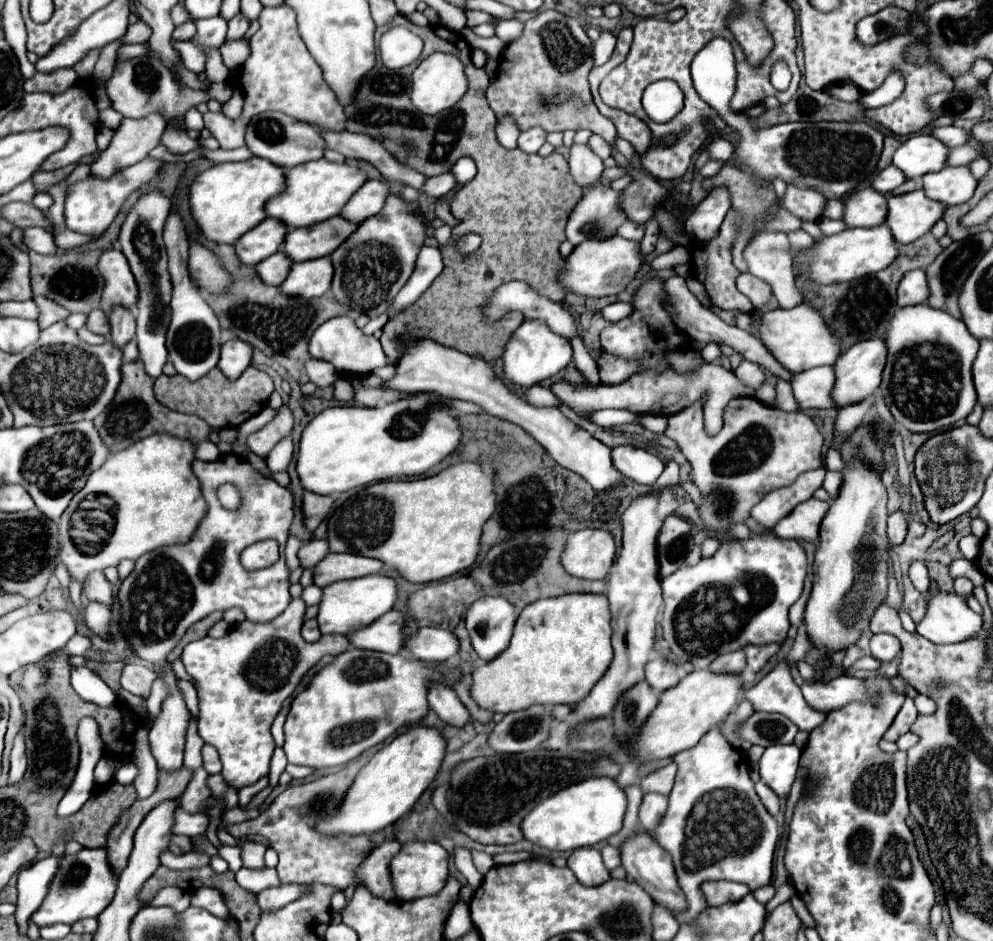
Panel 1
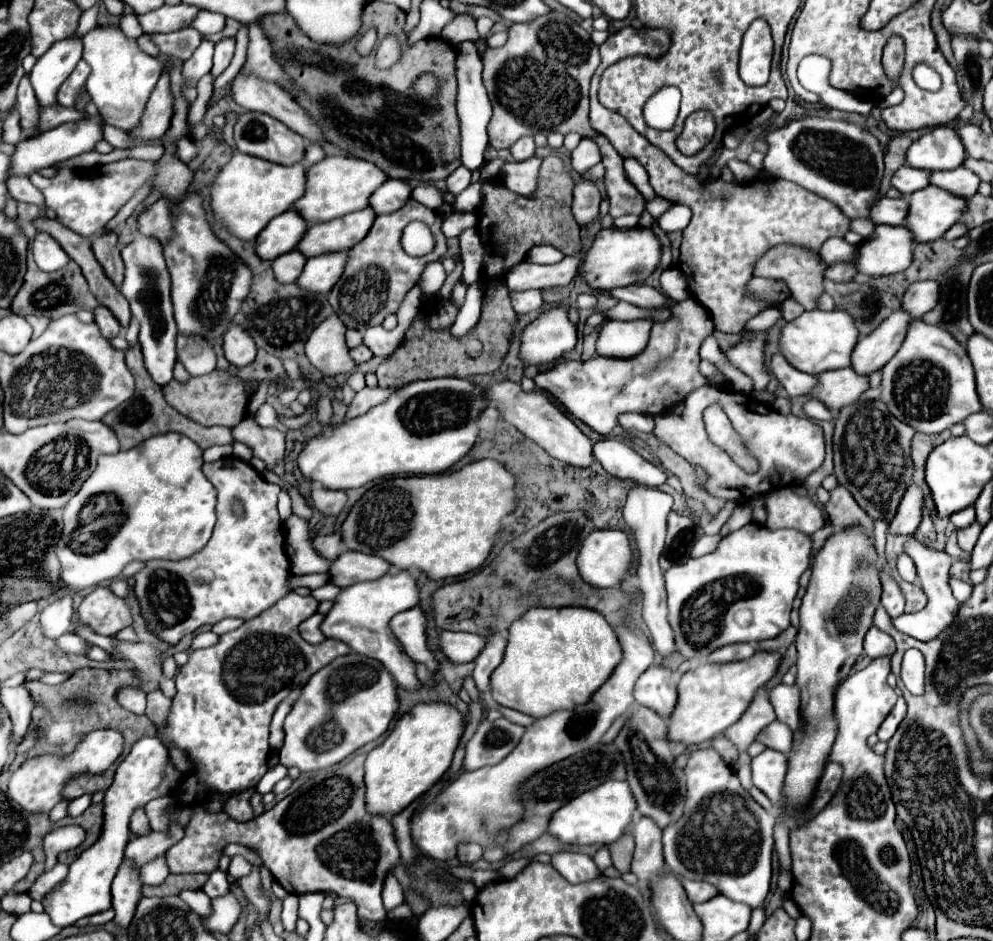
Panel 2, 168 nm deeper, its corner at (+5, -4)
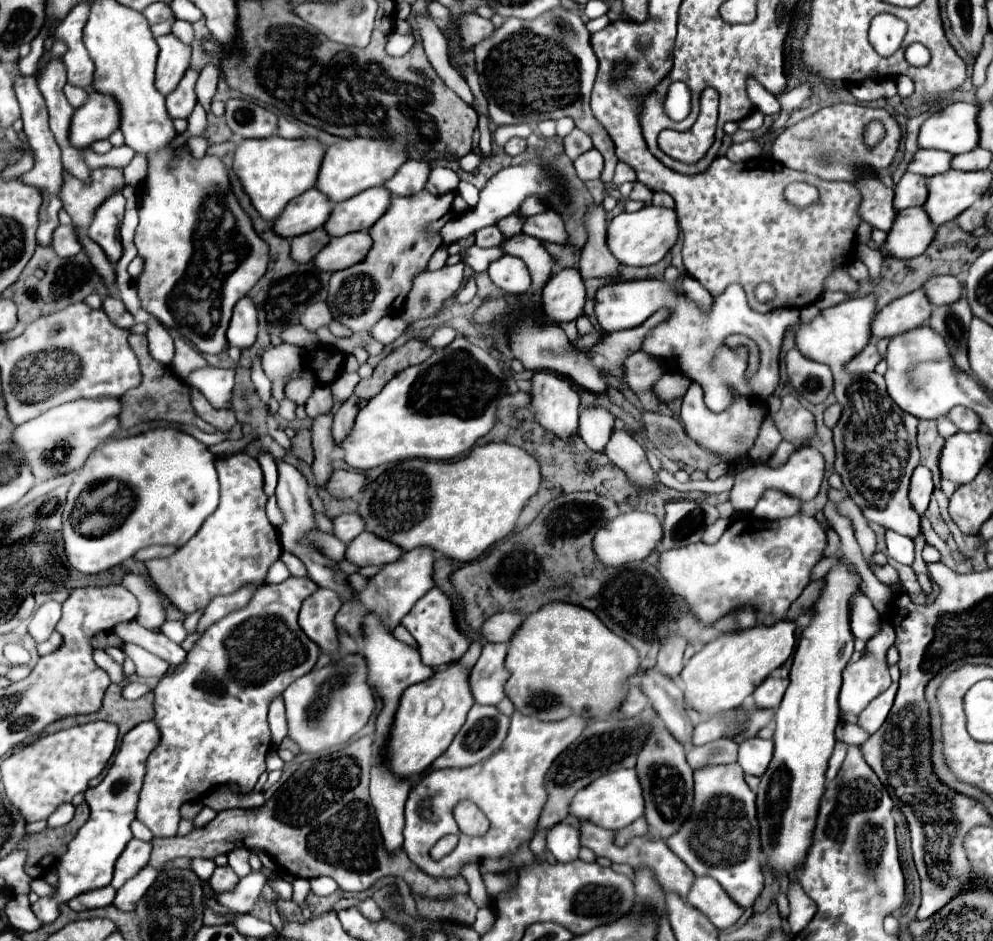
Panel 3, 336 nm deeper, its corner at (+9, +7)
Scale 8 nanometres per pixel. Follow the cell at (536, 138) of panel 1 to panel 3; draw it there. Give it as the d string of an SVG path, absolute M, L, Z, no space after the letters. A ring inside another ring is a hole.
M513 137L513 139L509 139L509 141L505 143L505 151L507 151L509 155L519 155L519 153L525 151L525 147L527 147L527 141L521 139L521 137Z

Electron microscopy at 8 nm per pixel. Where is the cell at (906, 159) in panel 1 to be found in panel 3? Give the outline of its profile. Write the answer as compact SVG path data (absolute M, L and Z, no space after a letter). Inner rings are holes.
M951 103L933 113L919 131L921 149L941 149L951 155L961 155L977 147L977 105Z

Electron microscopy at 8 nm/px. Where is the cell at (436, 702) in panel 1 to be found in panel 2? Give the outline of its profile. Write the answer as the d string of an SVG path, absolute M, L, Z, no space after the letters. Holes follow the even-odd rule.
M401 570L397 574L385 574L379 580L359 582L345 588L337 596L331 612L325 616L321 624L321 632L327 638L345 642L353 652L367 658L375 658L381 664L385 664L385 668L397 680L397 686L405 690L417 690L421 688L421 682L415 676L415 662L403 652L403 646L399 644L399 640L389 628L389 622L395 614L405 612L417 604L419 604L417 576L413 576L407 570Z

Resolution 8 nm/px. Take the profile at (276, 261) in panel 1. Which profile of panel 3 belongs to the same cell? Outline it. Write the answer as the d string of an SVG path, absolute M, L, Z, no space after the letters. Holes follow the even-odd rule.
M315 229L291 239L291 259L297 263L309 263L319 249L329 243L329 235L323 229Z

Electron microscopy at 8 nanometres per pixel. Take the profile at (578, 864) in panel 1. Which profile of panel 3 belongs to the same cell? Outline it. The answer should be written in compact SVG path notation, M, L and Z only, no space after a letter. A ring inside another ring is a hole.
M559 823L547 833L547 849L561 863L575 861L579 857L579 833L573 827Z

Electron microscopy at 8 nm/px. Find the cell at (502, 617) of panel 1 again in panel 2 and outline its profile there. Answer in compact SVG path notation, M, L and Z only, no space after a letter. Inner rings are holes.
M491 634L487 646L483 648L483 652L479 654L479 658L475 660L475 670L473 670L473 680L477 684L477 690L481 694L487 694L491 690L491 674L493 670L503 662L503 654L505 654L505 638L503 634Z

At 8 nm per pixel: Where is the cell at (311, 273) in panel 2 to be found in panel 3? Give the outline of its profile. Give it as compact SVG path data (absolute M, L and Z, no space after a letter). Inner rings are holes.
M357 231L357 233L347 233L343 237L333 237L327 247L323 247L313 263L321 271L335 273L339 269L347 269L359 261L361 257L367 255L367 249L371 247L371 237L367 231Z

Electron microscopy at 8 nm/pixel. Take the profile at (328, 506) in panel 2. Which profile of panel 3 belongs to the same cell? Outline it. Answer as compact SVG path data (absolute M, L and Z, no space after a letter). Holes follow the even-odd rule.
M333 471L329 481L325 483L325 489L329 495L337 499L355 497L365 485L365 477L357 471Z

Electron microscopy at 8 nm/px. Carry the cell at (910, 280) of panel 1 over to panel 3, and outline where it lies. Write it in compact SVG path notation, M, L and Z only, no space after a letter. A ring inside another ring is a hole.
M937 275L931 277L927 283L923 283L923 293L931 301L931 305L947 305L951 301L957 301L961 297L961 283L953 275Z

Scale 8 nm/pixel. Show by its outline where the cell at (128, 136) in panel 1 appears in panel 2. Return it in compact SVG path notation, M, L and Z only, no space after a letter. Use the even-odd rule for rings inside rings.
M169 66L165 68L165 72L161 74L149 102L143 114L143 120L139 124L137 130L133 130L131 134L137 138L161 138L169 124L171 124L171 116L173 116L173 92L171 92L171 80L169 80Z

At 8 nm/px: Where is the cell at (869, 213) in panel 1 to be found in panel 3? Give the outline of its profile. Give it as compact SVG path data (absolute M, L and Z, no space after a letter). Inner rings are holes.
M907 171L893 191L895 191L893 207L897 211L907 209L907 207L921 207L927 197L927 177L919 177Z

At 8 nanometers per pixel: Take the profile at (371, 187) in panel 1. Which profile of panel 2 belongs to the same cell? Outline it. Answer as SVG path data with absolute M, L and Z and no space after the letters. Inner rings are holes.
M387 180L383 186L379 186L373 192L369 206L377 214L395 212L395 210L403 208L403 204L407 204L407 200L411 198L411 190L413 188L405 180Z

